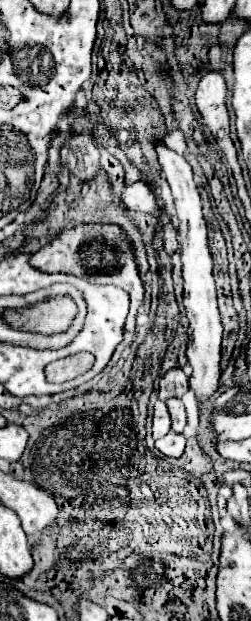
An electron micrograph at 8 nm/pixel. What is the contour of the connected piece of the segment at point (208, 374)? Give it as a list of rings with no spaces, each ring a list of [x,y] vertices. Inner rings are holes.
[[[162,143],[156,145],[158,159],[164,171],[164,177],[172,189],[176,217],[178,217],[178,239],[180,239],[180,259],[182,259],[182,279],[184,279],[184,307],[188,317],[188,363],[192,365],[194,373],[190,377],[190,385],[196,391],[198,401],[208,399],[218,383],[220,383],[220,343],[222,343],[222,323],[216,305],[216,287],[212,275],[212,255],[208,249],[208,227],[202,215],[202,201],[198,189],[192,181],[192,169],[184,155],[174,153],[172,149],[164,147]]]

